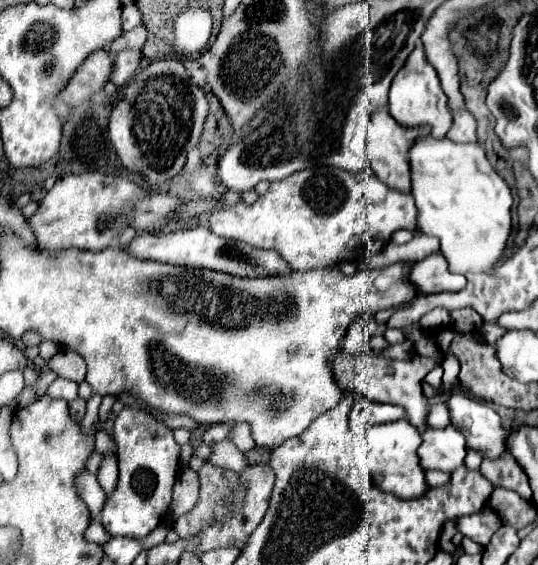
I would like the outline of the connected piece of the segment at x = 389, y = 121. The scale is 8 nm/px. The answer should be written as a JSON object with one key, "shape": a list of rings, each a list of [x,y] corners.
{"shape":[[[378,110],[372,114],[370,118],[370,126],[368,126],[368,158],[370,158],[370,166],[372,172],[390,188],[398,190],[398,192],[406,192],[410,194],[410,160],[408,160],[408,152],[414,146],[414,140],[418,140],[418,136],[428,136],[430,128],[404,128],[400,126],[390,112]]]}

